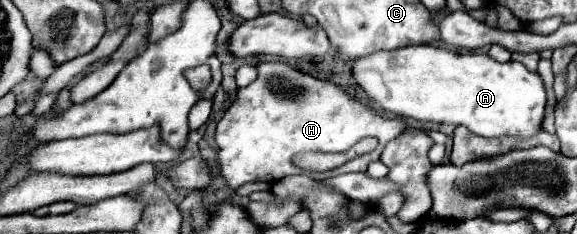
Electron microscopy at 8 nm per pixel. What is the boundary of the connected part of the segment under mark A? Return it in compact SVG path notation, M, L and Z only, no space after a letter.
M413 45L361 57L353 67L353 75L357 85L365 91L367 99L387 113L417 121L465 125L475 135L487 139L503 135L531 137L541 127L545 117L547 93L541 77L521 63L499 63L489 55L459 55L433 45Z

